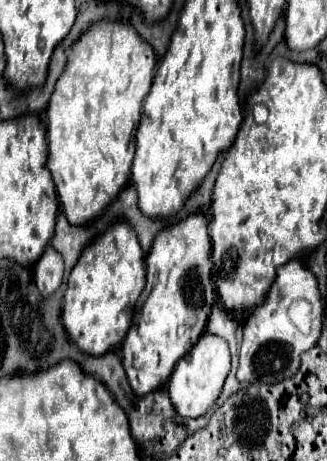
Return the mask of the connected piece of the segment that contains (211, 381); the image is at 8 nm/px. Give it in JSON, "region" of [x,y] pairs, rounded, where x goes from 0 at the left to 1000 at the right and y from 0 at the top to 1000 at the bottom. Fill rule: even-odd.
{"region":[[[618,722],[606,744],[581,757],[569,779],[550,779],[532,796],[520,822],[514,822],[514,852],[526,866],[526,879],[557,905],[612,905],[624,900],[642,879],[667,866],[673,844],[685,835],[685,822],[703,805],[703,757],[697,744],[648,722]]]}

